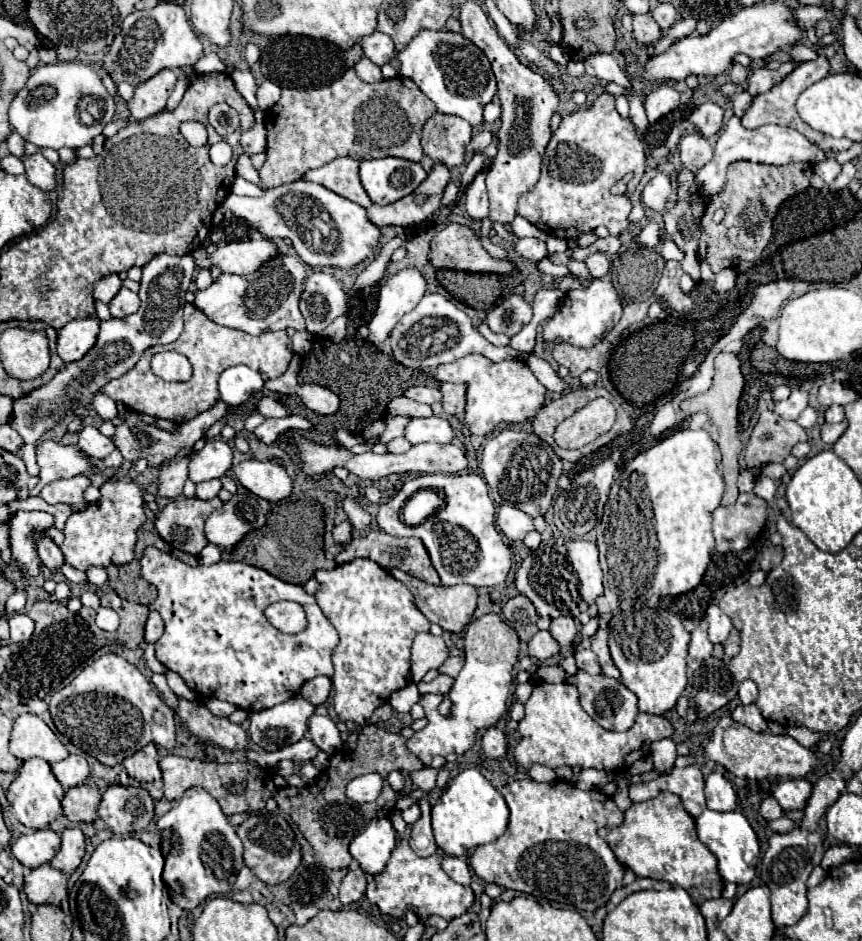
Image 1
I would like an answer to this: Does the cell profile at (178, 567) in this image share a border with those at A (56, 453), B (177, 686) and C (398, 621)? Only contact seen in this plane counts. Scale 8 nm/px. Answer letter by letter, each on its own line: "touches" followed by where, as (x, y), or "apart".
A: apart
B: touches (183, 680)
C: touches (335, 631)

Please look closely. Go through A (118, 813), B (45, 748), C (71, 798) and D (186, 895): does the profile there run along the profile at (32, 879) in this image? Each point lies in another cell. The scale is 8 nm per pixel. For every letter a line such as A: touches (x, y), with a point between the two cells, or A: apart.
A: apart
B: apart
C: apart
D: apart

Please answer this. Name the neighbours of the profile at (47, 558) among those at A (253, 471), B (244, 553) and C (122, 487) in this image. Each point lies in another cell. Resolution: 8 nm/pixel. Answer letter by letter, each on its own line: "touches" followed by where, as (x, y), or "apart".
A: apart
B: apart
C: touches (62, 552)

